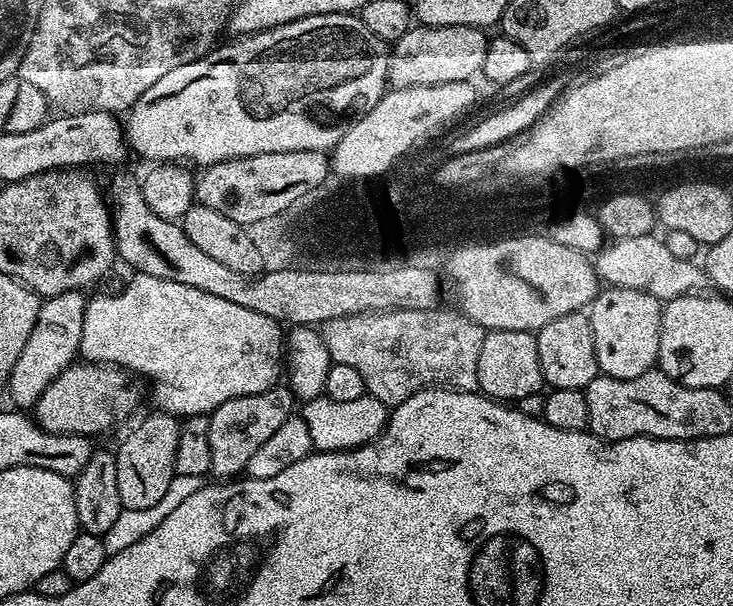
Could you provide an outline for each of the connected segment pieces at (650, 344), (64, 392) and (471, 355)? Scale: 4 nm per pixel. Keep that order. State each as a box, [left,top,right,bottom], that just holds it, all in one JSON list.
[[586,287,664,378],[34,362,140,438],[319,308,486,406]]

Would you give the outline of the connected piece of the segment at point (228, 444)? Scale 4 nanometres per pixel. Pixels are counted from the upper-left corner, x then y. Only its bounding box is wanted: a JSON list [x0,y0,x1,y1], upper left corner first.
[208,386,294,478]

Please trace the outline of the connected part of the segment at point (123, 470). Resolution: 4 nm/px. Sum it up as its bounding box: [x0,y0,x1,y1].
[115,410,181,510]

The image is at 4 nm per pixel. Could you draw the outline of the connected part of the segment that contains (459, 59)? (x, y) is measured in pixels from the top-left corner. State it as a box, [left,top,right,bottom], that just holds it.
[388,26,489,88]

